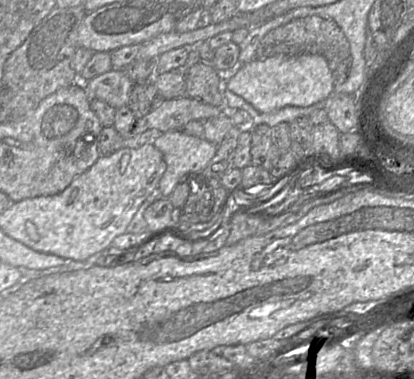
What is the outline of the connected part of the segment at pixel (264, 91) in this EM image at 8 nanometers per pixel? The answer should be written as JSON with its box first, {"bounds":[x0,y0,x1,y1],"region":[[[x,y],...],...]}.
{"bounds":[224,54,334,112],"region":[[[320,54],[276,55],[255,58],[224,75],[224,89],[242,97],[257,111],[275,112],[287,106],[306,107],[326,100],[334,93],[333,75]]]}

